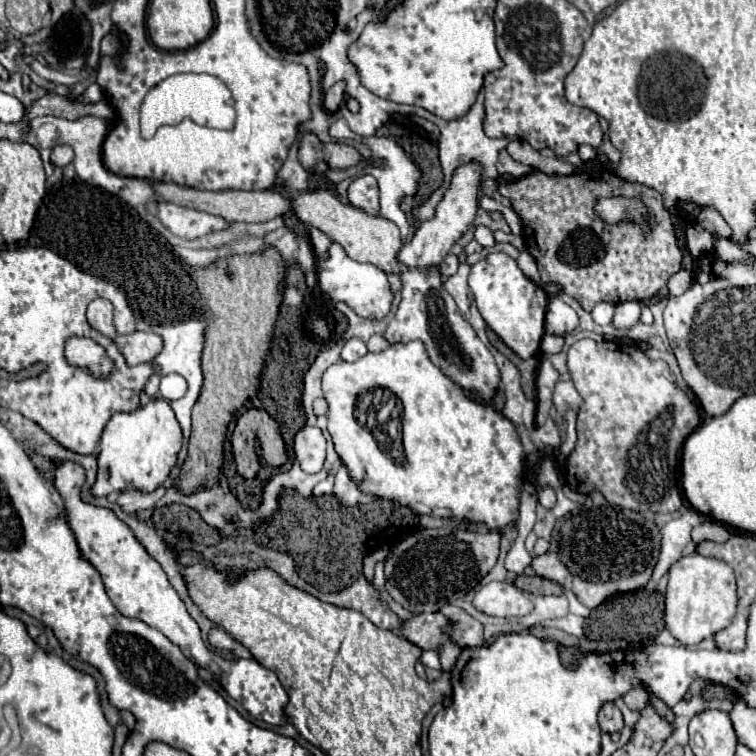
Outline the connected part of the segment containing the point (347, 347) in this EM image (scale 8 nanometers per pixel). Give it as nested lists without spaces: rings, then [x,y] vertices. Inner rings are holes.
[[[358,338],[348,340],[344,344],[344,348],[342,348],[342,360],[346,360],[346,362],[354,362],[354,360],[362,358],[364,354],[366,354],[366,344],[362,340],[358,340]]]

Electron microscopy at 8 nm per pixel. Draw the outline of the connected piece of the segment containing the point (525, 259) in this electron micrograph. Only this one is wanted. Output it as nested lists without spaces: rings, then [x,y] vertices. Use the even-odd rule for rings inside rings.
[[[520,252],[520,256],[518,256],[518,266],[520,266],[520,270],[530,278],[530,280],[534,280],[536,284],[540,284],[540,274],[538,274],[538,266],[536,266],[536,260],[528,254],[528,252]]]

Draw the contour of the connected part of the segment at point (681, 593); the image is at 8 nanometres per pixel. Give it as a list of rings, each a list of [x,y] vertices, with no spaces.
[[[698,552],[682,556],[668,570],[668,588],[666,588],[666,608],[664,622],[670,634],[686,646],[698,644],[704,638],[714,636],[718,630],[726,628],[736,614],[736,578],[734,570],[726,562]]]

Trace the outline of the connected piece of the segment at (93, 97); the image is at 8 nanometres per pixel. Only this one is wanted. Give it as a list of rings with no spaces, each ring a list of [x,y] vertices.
[[[90,84],[88,86],[88,90],[80,96],[80,98],[76,98],[78,102],[100,102],[100,100],[104,100],[104,90],[98,86],[98,84]]]

